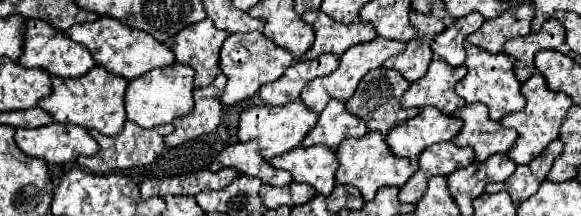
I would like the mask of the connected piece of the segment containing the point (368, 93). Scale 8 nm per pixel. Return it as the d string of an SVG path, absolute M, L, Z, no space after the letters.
M384 66L374 68L362 78L354 96L346 102L346 108L350 112L354 112L356 116L360 116L370 130L380 130L386 136L392 126L402 124L402 122L414 118L416 114L420 114L420 108L402 108L402 104L400 104L408 86L410 86L410 82L404 76L400 76L400 72L394 72L394 70L384 68Z

